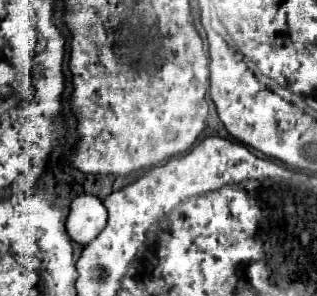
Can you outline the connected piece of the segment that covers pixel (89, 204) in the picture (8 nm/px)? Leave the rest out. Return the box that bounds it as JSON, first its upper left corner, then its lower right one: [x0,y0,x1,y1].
[67,194,107,244]

